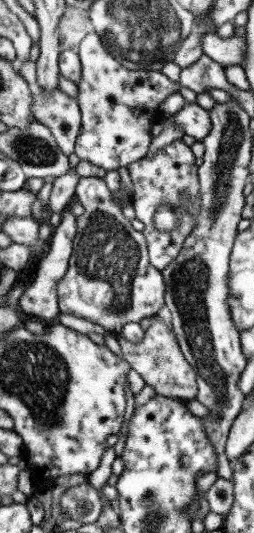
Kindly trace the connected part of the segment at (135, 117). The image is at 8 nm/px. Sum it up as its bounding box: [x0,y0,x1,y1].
[73,32,180,171]

